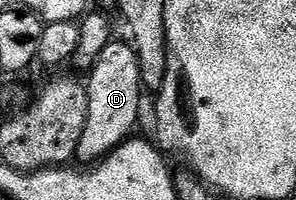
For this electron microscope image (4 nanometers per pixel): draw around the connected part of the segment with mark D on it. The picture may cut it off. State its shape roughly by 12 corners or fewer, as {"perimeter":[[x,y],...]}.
{"perimeter":[[114,39],[88,70],[76,160],[96,163],[134,136],[137,52]]}

